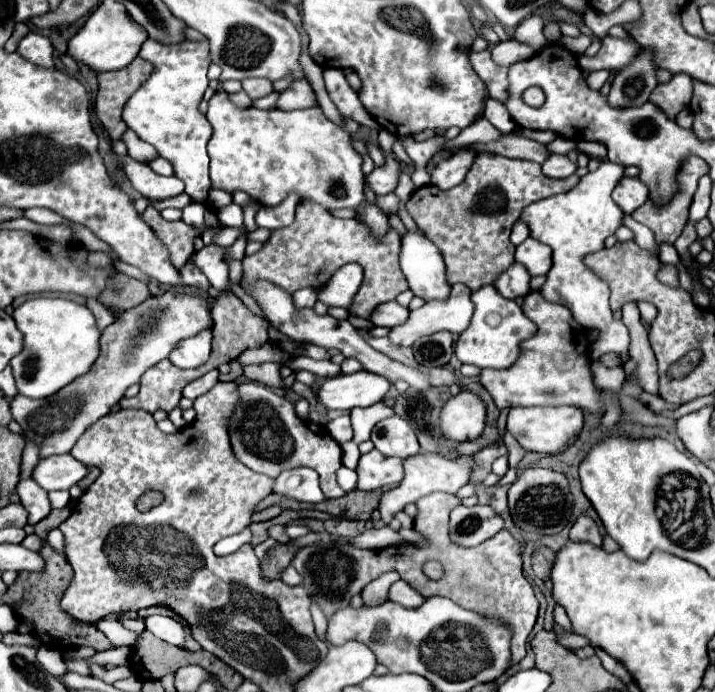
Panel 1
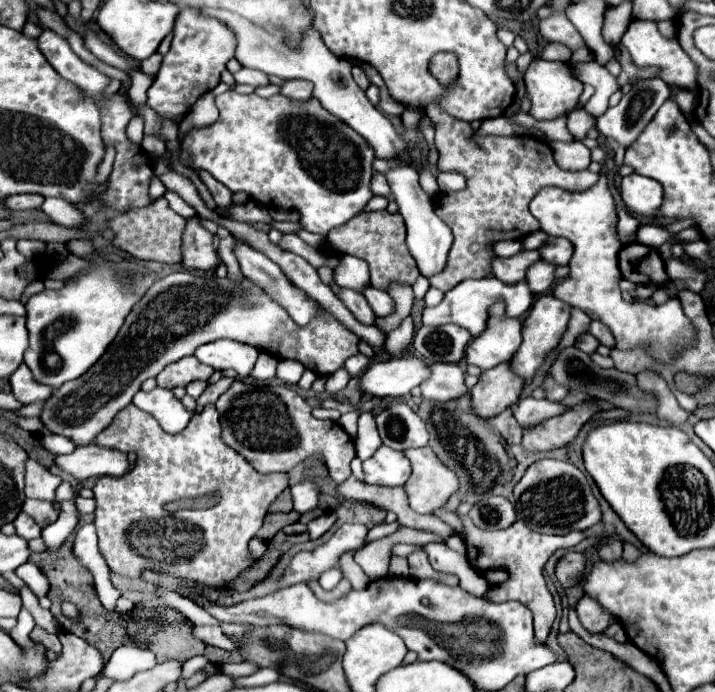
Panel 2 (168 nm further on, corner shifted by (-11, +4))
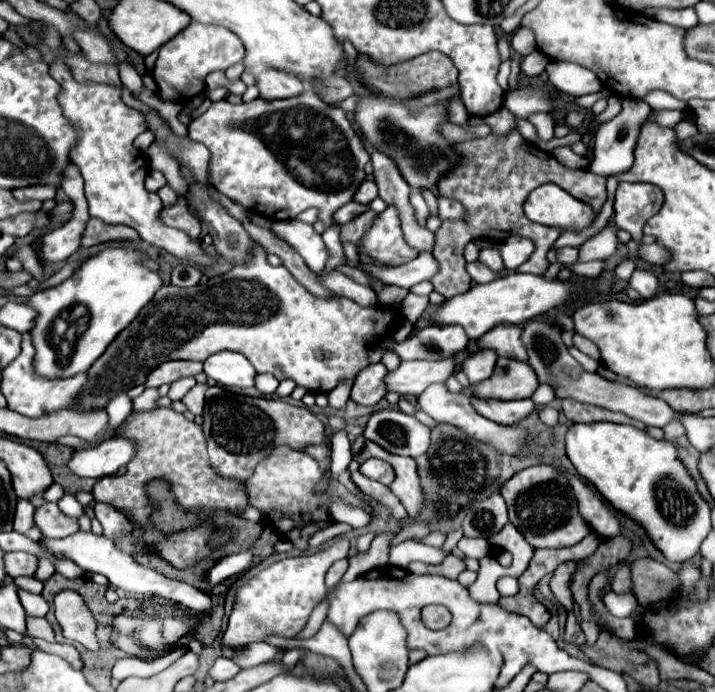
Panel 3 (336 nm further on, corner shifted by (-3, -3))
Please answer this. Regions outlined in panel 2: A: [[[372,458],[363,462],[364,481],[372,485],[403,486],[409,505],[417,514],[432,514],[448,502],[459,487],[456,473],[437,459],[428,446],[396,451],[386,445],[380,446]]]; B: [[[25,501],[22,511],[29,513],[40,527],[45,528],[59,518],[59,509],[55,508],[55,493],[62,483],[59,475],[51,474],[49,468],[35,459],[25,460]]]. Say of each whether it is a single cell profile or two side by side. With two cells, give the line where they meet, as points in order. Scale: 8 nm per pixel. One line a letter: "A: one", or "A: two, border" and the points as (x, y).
A: two, border (403, 451), (402, 453), (410, 465), (410, 474), (403, 487)
B: two, border (25, 499), (38, 498), (53, 502)

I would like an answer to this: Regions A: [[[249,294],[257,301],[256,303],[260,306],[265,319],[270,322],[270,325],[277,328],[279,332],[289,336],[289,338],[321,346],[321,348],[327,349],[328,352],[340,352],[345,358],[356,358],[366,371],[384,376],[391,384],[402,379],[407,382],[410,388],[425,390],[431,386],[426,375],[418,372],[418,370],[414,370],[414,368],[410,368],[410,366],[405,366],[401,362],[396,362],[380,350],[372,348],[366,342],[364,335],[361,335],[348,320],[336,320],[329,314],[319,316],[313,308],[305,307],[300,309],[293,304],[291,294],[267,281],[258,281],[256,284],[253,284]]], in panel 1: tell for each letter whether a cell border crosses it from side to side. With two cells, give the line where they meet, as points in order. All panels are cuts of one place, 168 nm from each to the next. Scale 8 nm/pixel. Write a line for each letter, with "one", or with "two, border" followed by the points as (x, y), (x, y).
A: one

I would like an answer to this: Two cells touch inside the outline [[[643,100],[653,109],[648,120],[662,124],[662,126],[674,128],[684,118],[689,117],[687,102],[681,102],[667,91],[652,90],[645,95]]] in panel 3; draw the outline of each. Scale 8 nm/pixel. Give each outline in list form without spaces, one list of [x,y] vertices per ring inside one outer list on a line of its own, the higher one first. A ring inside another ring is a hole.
[[[652,90],[645,95],[643,100],[653,109],[653,112],[662,110],[680,110],[688,113],[687,102],[681,102],[667,91]]]
[[[662,110],[650,114],[648,120],[662,124],[662,126],[674,128],[680,124],[680,121],[683,121],[687,117],[689,117],[688,113],[680,110]]]

